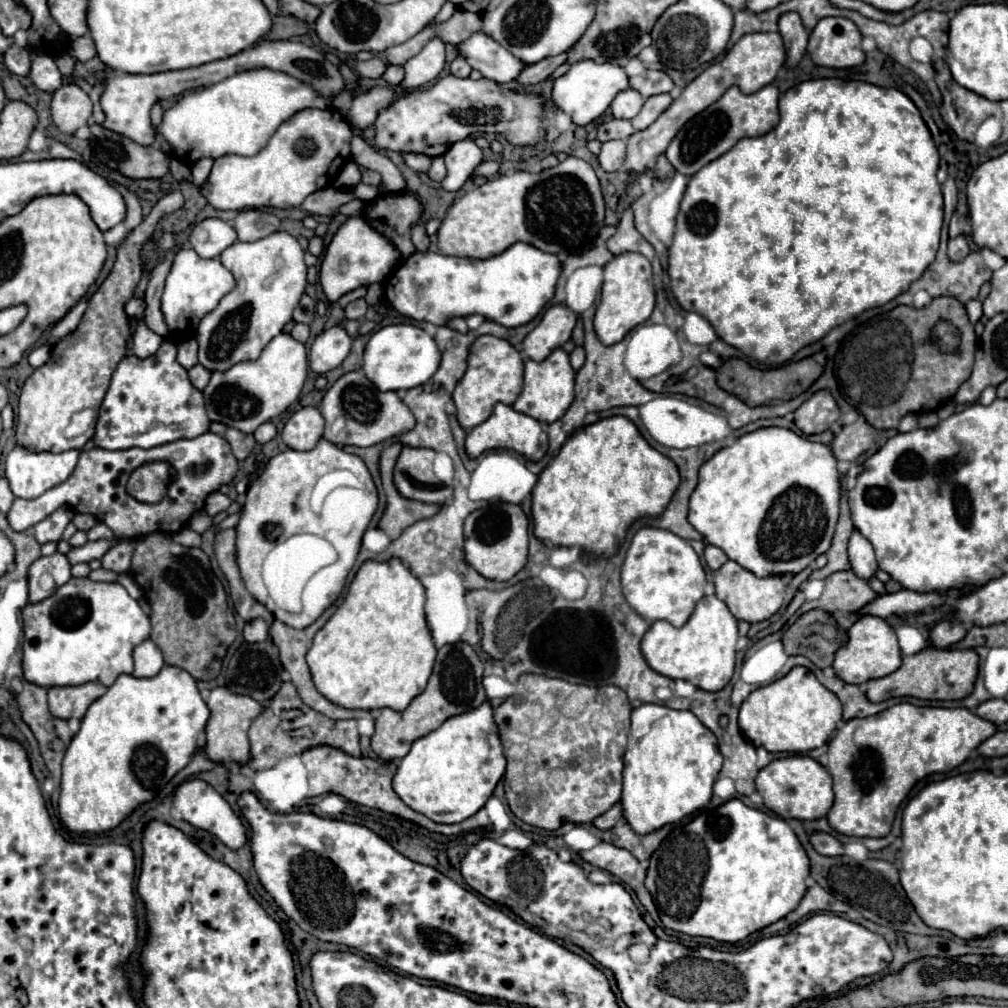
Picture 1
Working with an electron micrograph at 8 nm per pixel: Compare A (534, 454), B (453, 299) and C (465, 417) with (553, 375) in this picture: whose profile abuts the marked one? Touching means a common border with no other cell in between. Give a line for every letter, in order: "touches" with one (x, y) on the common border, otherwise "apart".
A: touches (528, 415)
B: apart
C: touches (522, 381)

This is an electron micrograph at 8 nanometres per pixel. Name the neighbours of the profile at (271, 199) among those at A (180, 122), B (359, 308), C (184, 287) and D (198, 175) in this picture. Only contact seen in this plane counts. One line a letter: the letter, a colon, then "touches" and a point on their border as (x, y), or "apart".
A: touches (273, 133)
B: apart
C: apart
D: touches (209, 173)

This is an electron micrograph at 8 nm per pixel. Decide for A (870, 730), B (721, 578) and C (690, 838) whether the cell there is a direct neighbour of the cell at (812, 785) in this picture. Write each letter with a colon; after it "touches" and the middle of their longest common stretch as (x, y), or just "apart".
A: touches (832, 789)
B: apart
C: touches (779, 816)

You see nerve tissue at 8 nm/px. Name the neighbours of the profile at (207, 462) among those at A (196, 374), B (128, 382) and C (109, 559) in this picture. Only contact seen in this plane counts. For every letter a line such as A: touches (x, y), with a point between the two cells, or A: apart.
A: apart
B: touches (150, 447)
C: touches (116, 543)

